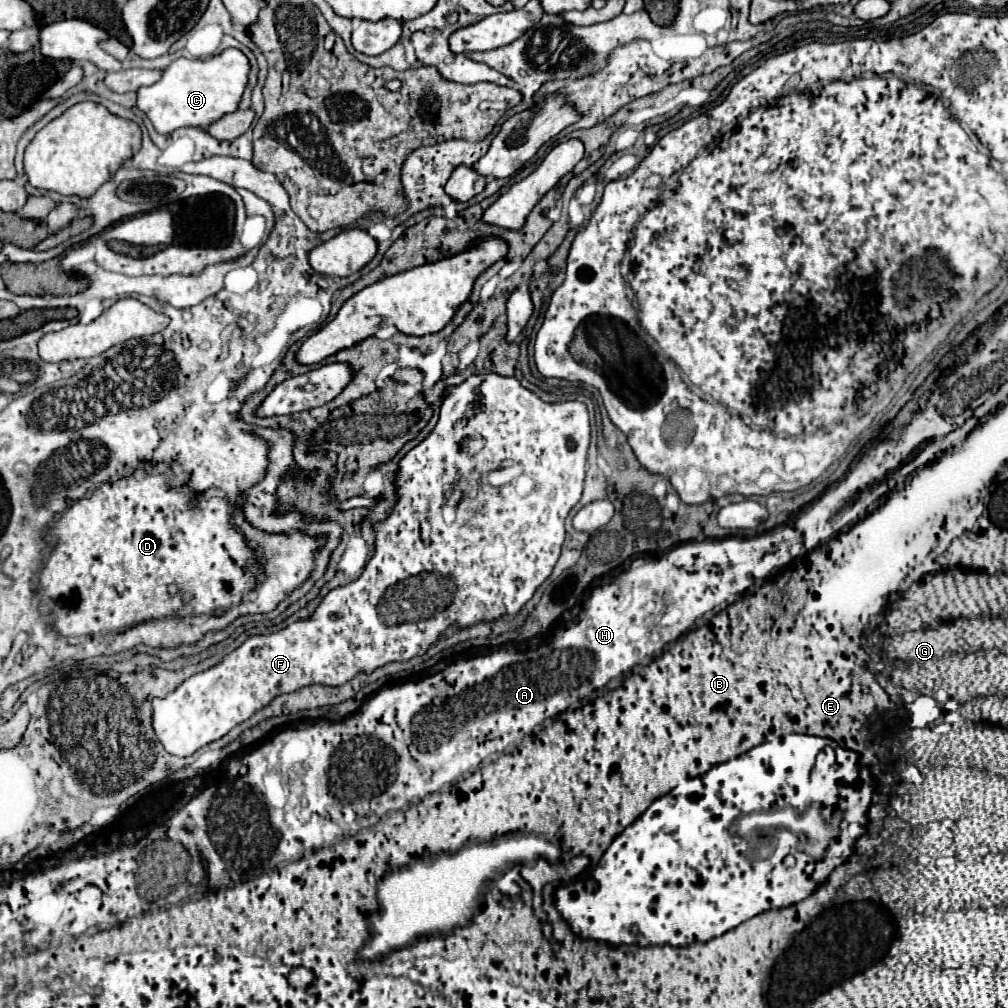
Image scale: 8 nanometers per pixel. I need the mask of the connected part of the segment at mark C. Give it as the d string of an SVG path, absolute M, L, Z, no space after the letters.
M225 49L221 55L199 61L199 59L177 59L175 63L171 63L165 71L163 77L149 87L139 87L137 91L137 107L151 119L153 127L157 133L173 133L175 129L181 127L199 127L199 129L209 129L215 121L219 121L223 115L233 113L239 107L239 101L245 93L247 87L247 79L249 79L249 71L251 71L251 63L245 57L245 53L241 53L239 49Z

